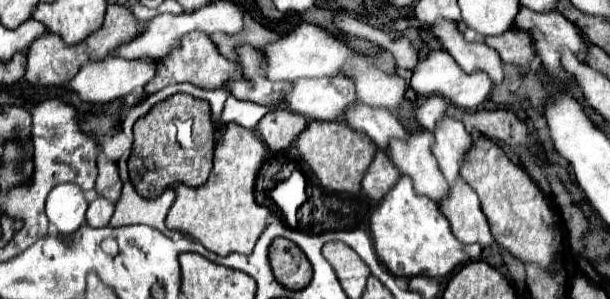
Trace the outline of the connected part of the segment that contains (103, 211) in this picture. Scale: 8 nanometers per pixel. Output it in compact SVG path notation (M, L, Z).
M96 197L90 201L90 207L86 211L86 223L90 227L106 227L112 213L114 213L114 205L102 197Z

